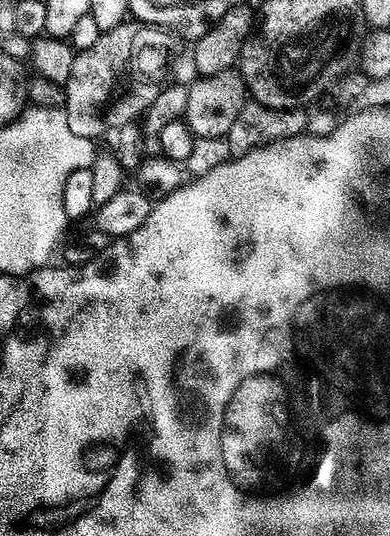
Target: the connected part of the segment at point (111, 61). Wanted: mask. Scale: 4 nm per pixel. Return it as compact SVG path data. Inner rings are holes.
M127 21L116 25L116 29L101 32L98 41L87 48L79 50L72 61L72 74L65 83L66 101L64 110L68 117L68 125L80 137L97 140L101 130L101 107L109 96L110 87L118 69L126 65L130 55L138 45L164 45L164 29L156 27L156 41L152 43L152 33L146 35L147 24L137 21ZM148 37L148 39L146 39ZM158 43L158 45L156 45Z

